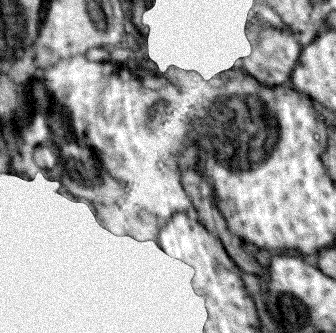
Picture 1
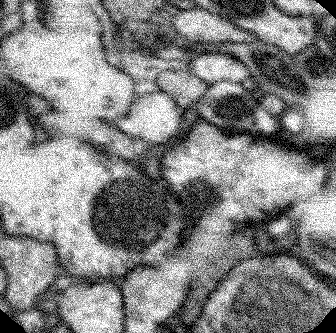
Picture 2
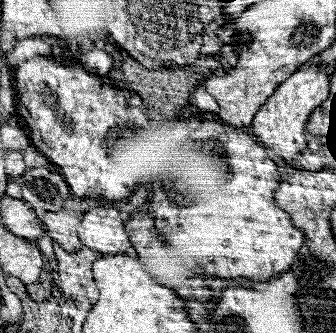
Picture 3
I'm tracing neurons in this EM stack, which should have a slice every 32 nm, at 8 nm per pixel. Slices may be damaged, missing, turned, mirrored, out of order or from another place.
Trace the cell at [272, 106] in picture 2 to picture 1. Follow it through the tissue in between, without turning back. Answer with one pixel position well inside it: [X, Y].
[44, 157]

